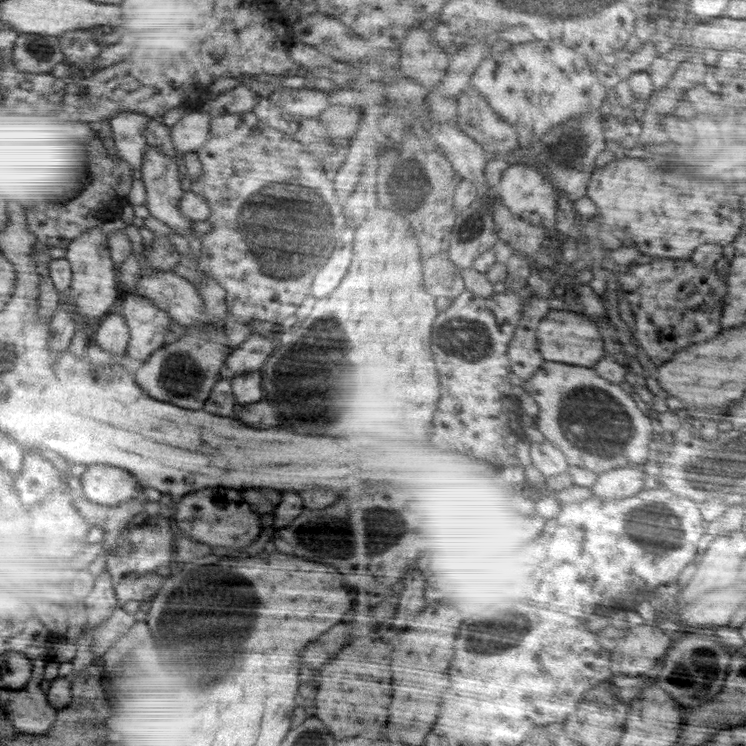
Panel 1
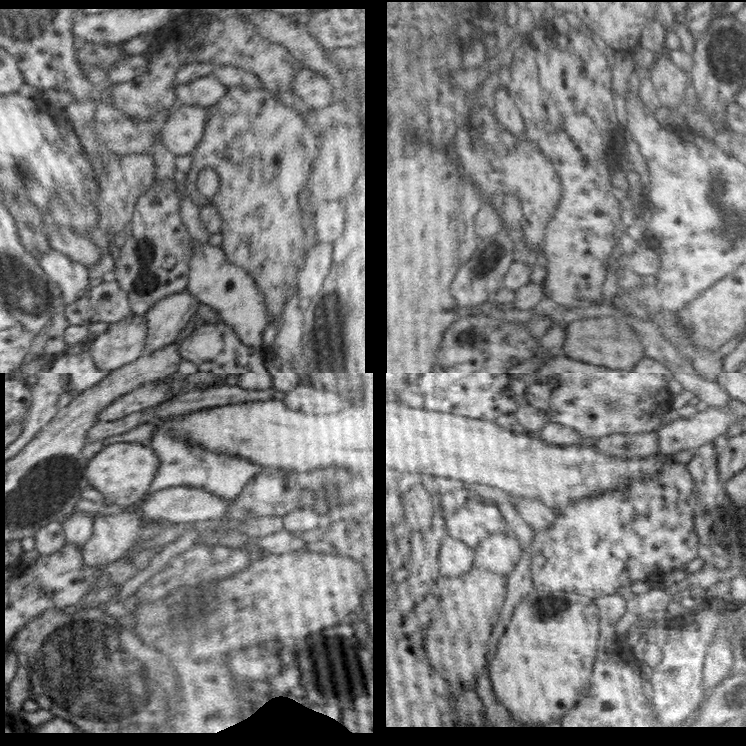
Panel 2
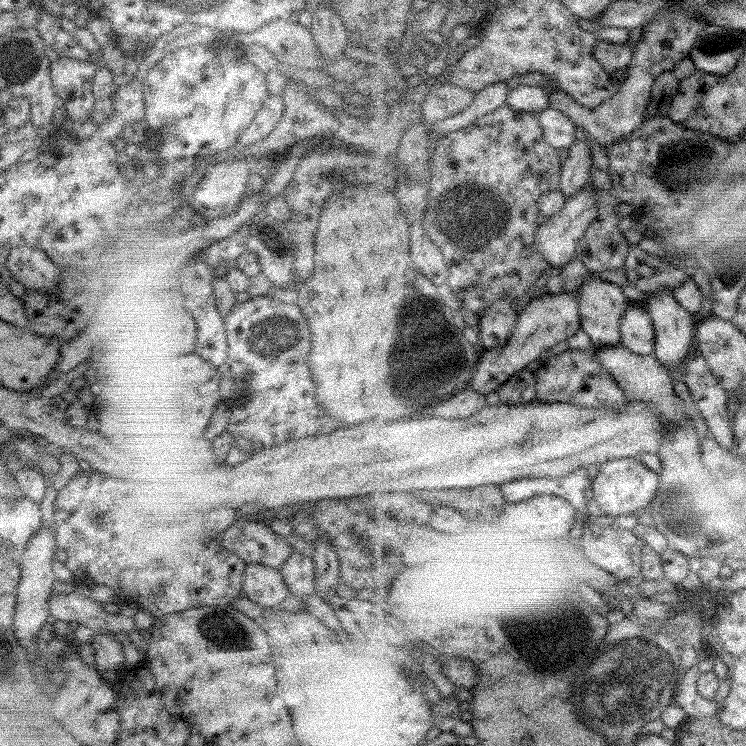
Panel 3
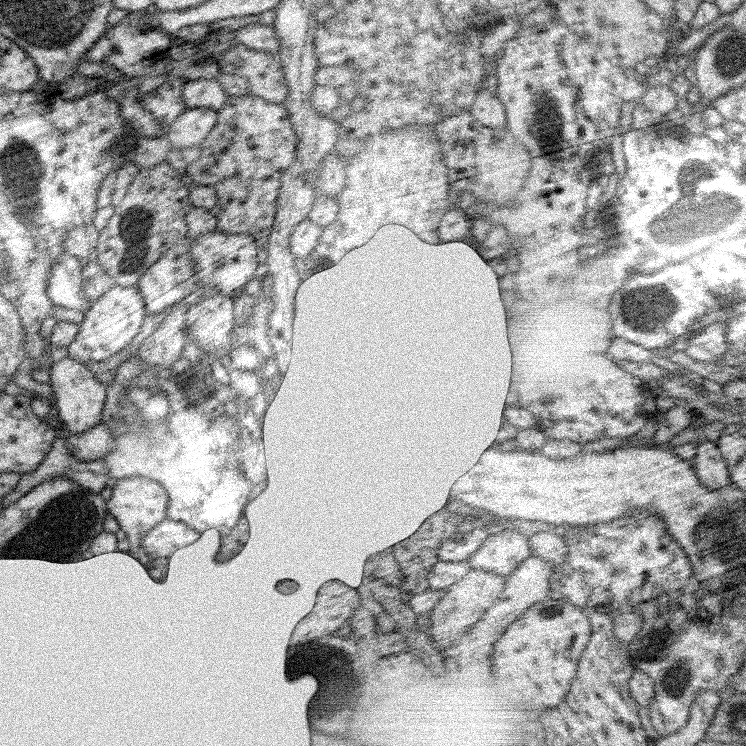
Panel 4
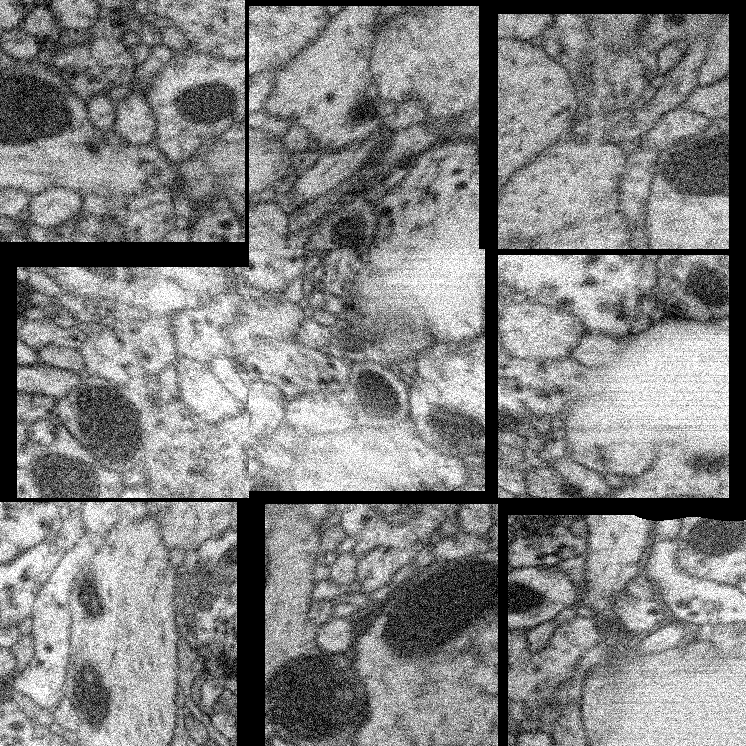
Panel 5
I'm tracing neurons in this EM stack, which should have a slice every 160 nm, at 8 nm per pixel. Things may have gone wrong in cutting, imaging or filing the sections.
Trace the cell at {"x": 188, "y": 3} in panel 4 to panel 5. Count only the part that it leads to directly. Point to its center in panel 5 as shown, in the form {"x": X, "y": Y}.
{"x": 697, "y": 601}

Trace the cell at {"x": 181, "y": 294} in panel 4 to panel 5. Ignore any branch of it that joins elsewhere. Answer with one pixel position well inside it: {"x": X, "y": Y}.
{"x": 133, "y": 121}

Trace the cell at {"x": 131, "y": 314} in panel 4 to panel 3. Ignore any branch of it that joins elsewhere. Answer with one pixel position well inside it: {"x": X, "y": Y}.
{"x": 636, "y": 326}

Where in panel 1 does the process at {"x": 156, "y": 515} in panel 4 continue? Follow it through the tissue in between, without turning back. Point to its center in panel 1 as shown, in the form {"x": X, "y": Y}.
{"x": 105, "y": 485}

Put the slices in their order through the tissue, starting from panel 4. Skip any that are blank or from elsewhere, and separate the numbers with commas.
4, 2, 3, 1, 5

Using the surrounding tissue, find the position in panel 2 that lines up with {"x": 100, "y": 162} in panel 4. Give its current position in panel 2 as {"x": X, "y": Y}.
{"x": 101, "y": 176}

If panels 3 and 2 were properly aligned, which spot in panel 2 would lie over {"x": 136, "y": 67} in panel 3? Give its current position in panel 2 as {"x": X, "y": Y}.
{"x": 616, "y": 63}

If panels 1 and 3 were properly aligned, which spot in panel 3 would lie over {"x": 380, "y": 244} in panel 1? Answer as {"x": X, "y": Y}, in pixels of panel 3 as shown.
{"x": 366, "y": 236}

